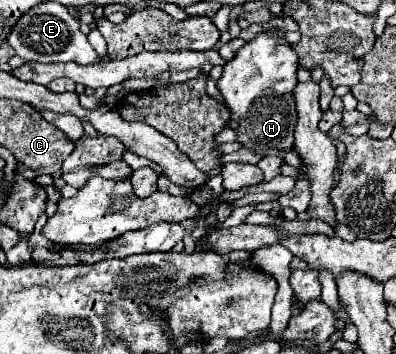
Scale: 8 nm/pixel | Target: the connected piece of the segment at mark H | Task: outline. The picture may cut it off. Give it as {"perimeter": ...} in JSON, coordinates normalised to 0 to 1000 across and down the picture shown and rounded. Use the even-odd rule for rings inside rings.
{"perimeter":[[[715,88],[659,93],[609,133],[568,189],[548,251],[583,314],[573,359],[598,376],[598,398],[639,432],[674,444],[740,421],[740,376],[750,353],[750,302],[740,251],[750,234],[755,167],[735,127],[715,110]]]}

